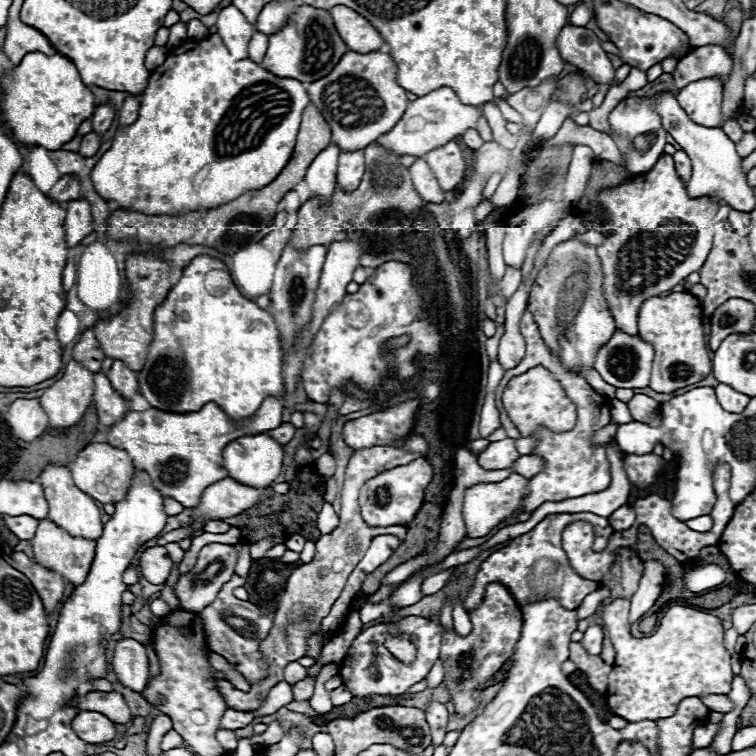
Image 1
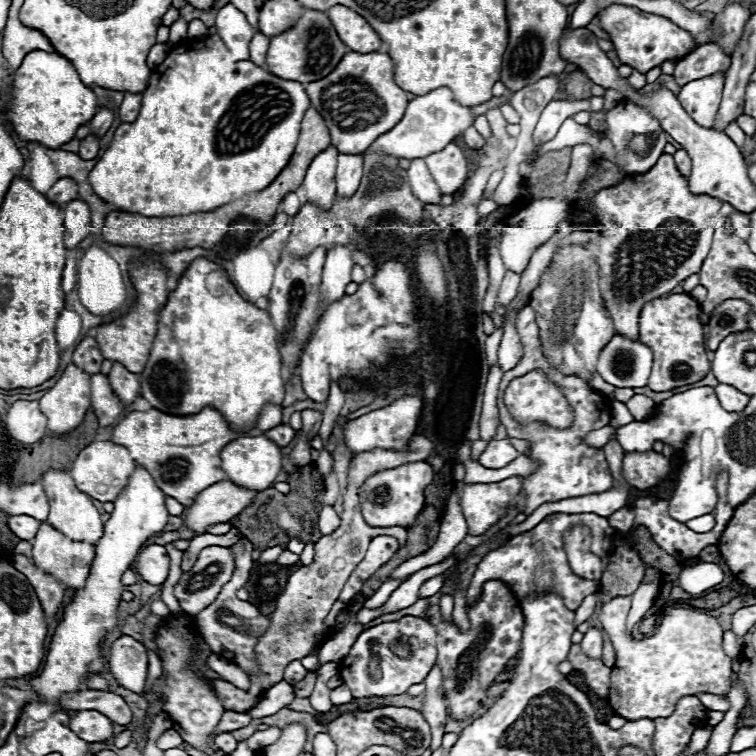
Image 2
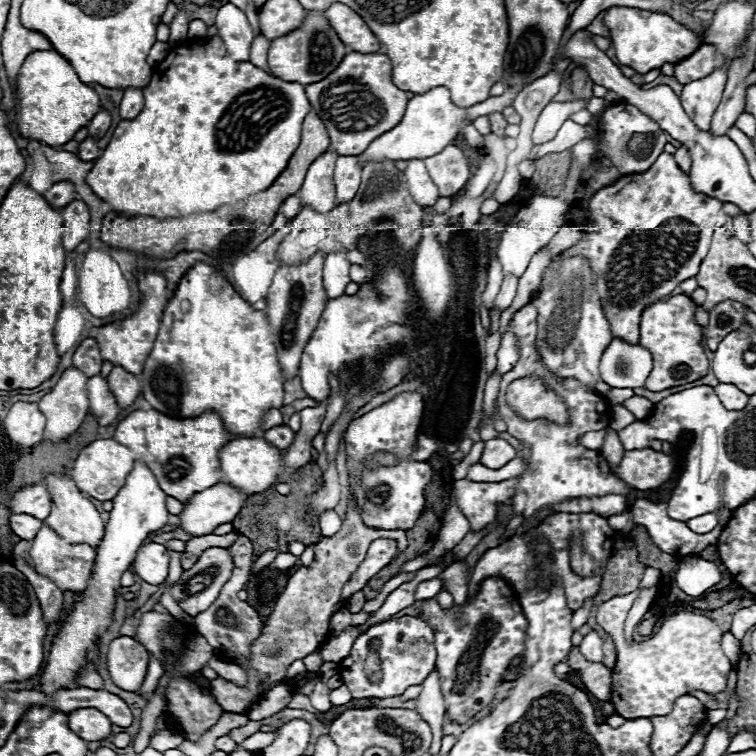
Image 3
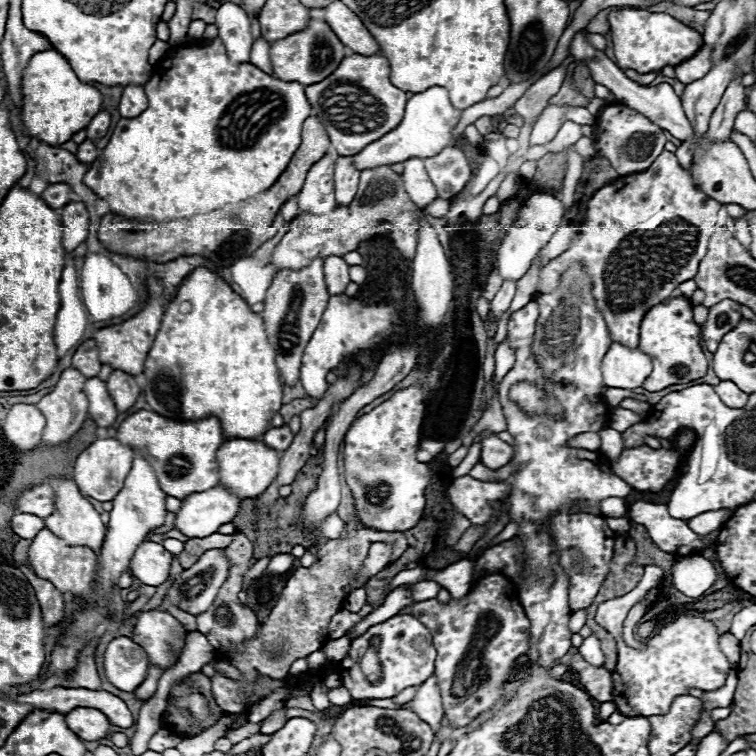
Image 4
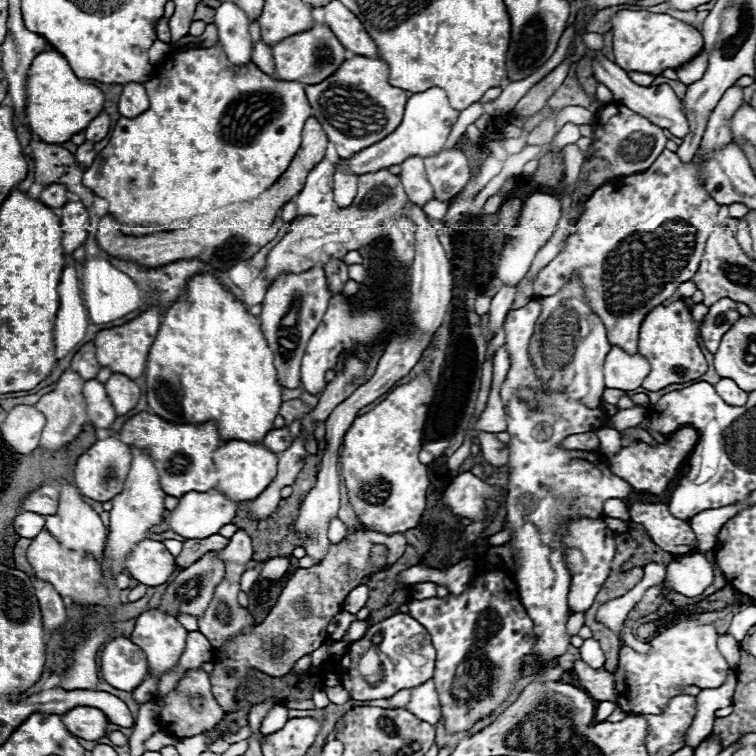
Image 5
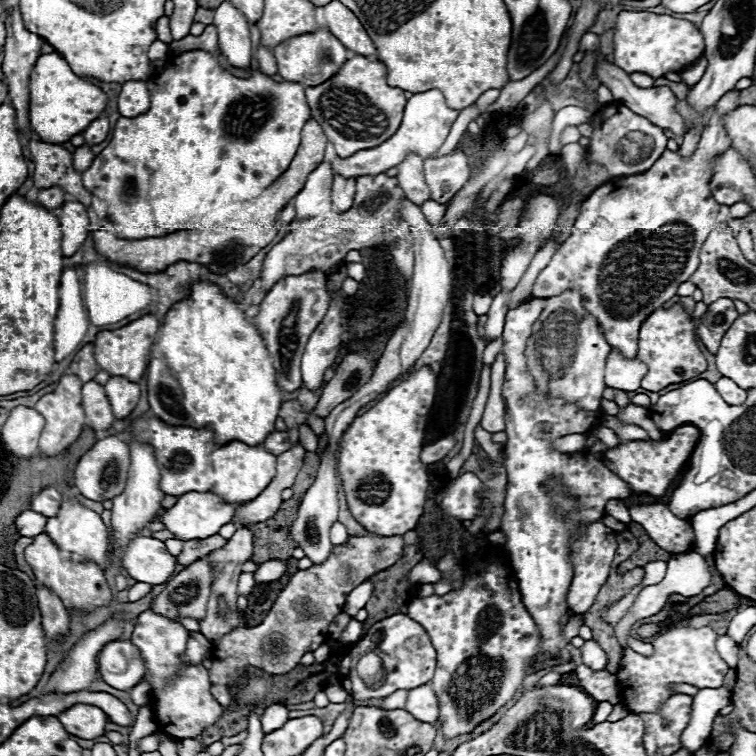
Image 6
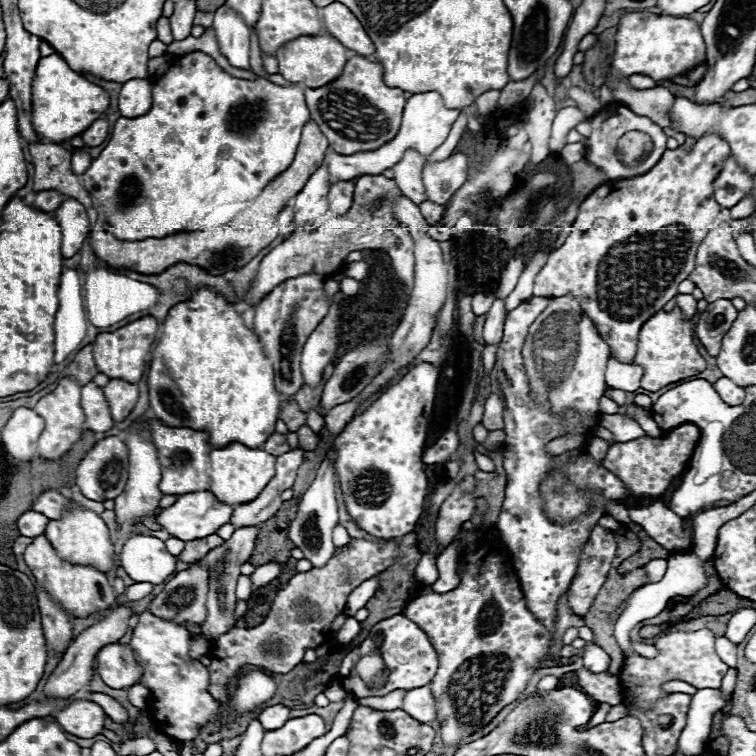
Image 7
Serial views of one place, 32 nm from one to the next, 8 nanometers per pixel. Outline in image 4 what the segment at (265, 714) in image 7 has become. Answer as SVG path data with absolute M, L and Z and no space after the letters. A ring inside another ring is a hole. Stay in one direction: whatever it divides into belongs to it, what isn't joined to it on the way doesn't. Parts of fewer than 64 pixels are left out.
M278 710L278 712L274 712L272 716L268 716L268 718L264 720L260 732L262 732L262 734L274 734L276 730L280 730L280 728L284 726L284 722L286 722L284 710Z

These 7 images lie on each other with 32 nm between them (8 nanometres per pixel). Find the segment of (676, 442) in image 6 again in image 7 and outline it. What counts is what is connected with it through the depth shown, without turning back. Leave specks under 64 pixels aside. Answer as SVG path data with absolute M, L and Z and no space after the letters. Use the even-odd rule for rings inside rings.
M684 424L674 428L674 432L668 432L664 438L636 438L630 442L618 442L610 446L604 466L614 472L630 490L632 496L660 496L666 492L674 476L678 476L686 462L690 460L690 452L694 452L694 444L698 442L698 428L692 424Z

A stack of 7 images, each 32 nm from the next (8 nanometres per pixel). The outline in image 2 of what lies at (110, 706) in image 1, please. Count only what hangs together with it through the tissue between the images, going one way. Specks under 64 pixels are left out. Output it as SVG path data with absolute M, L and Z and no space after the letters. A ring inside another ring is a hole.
M86 690L86 692L72 692L62 696L60 700L62 708L70 708L70 710L80 710L80 708L94 708L98 712L102 712L104 716L108 716L114 724L130 724L132 716L130 716L130 708L124 702L122 696L114 694L114 692L102 692L102 690Z

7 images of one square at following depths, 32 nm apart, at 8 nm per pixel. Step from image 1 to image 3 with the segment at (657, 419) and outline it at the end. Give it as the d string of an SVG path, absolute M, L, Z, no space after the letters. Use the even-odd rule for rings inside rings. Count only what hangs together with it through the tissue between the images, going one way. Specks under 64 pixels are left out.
M632 396L632 398L628 398L628 400L624 402L624 406L626 406L638 420L646 420L648 414L652 412L652 408L654 408L654 404L652 404L648 398L644 398L644 396Z

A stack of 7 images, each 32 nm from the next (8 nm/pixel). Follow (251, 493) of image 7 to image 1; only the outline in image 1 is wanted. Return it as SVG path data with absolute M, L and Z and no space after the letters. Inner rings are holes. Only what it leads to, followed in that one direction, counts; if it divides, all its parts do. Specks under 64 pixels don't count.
M256 434L256 436L242 436L238 440L232 440L224 448L224 464L228 470L228 476L242 482L242 484L254 484L256 488L270 486L282 472L282 460L284 460L284 446L278 444L268 434Z

